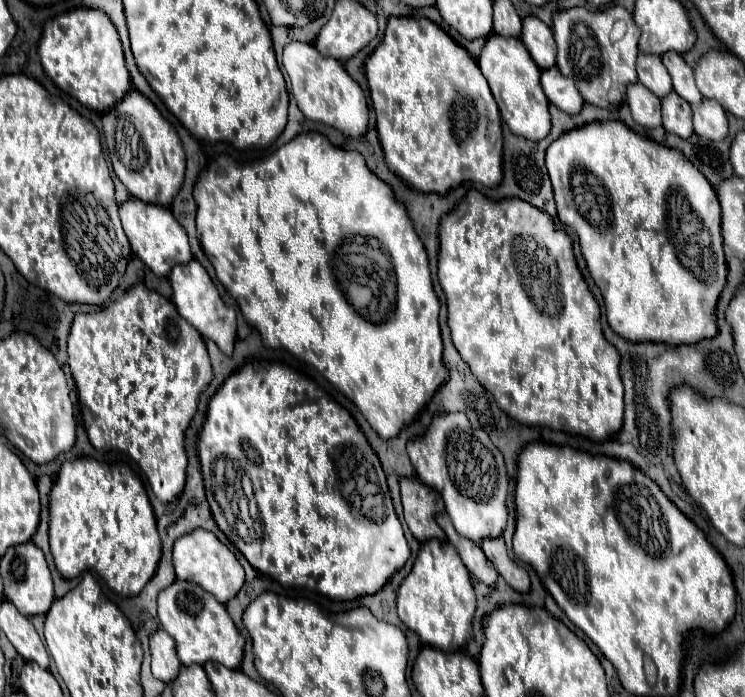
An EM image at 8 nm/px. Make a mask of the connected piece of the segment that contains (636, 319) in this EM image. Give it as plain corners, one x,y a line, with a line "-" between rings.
609,120
609,122
591,122
581,128
569,130
567,134
559,136
549,148
547,148
547,172
553,184
555,192
555,202
557,202
557,214
559,220
567,226
571,226
581,244
581,254
587,262
587,268
599,286
605,308
607,308
607,322
613,328
615,334
631,340
631,342
641,342
641,340
653,340
653,342
665,342
665,344
695,344
699,338
711,338
717,334
717,318
715,318
715,306
717,298
725,286
727,278
727,264
725,264
725,252
723,252
723,238
721,238
721,226
719,226
719,216
721,216
721,206
717,200
717,194
713,186
695,170
683,154
675,148
667,148
663,144
657,144
651,138
645,138
637,132
633,132
627,124
621,120

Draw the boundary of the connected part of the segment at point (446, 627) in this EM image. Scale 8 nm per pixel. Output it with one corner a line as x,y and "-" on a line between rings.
429,540
421,546
411,574
397,590
397,612
401,622
421,636
423,644
441,650
459,650
471,638
471,620
475,614
471,574
449,542

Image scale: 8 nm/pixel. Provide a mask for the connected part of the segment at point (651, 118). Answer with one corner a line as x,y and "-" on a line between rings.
629,84
627,86
627,104
631,108
631,114
637,124
645,128
657,128
661,126
659,118
659,98
651,94
643,84

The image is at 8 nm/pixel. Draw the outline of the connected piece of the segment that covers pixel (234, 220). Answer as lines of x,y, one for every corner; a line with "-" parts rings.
305,132
283,144
277,152
265,159
239,166
231,156
217,156
205,172
201,172
193,198
197,204
197,230
201,246
215,266
219,282
227,288
233,300
239,304
243,318
259,330
263,342
271,348
285,348
293,356
315,366
337,390
341,390
355,406
363,412
371,428
381,438
395,438
399,430
409,424
415,414
429,402
429,398
443,382
443,342
439,332
439,300
433,292
433,282
429,274
429,260
419,240
407,210
401,202
395,200
393,190
379,180
365,164
359,152
349,152
333,146
321,132

